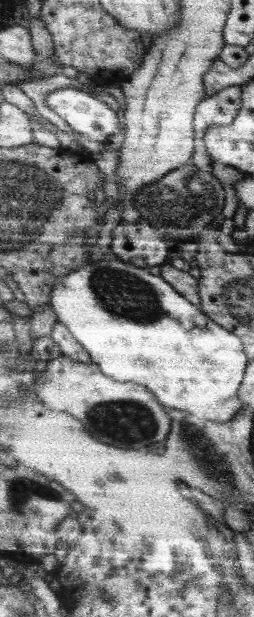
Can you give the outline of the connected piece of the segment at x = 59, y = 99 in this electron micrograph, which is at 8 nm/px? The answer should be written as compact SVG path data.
M65 87L49 93L45 105L54 111L84 142L107 141L117 133L117 117L90 93L74 87Z

